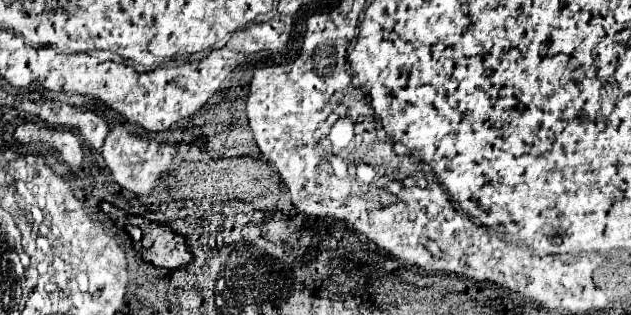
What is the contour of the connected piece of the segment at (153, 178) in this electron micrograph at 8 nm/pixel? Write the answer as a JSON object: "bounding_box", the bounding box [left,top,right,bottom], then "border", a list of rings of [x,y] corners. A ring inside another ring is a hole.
{"bounding_box":[101,125,175,195],"border":[[[117,125],[107,135],[107,139],[103,143],[103,149],[101,149],[101,155],[107,163],[107,167],[111,169],[115,181],[121,187],[125,187],[125,189],[129,189],[137,195],[145,195],[145,193],[153,191],[159,185],[161,177],[171,169],[173,153],[175,153],[173,145],[157,143],[157,141],[145,141],[145,139],[133,135],[131,131],[127,131],[125,125]]]}

